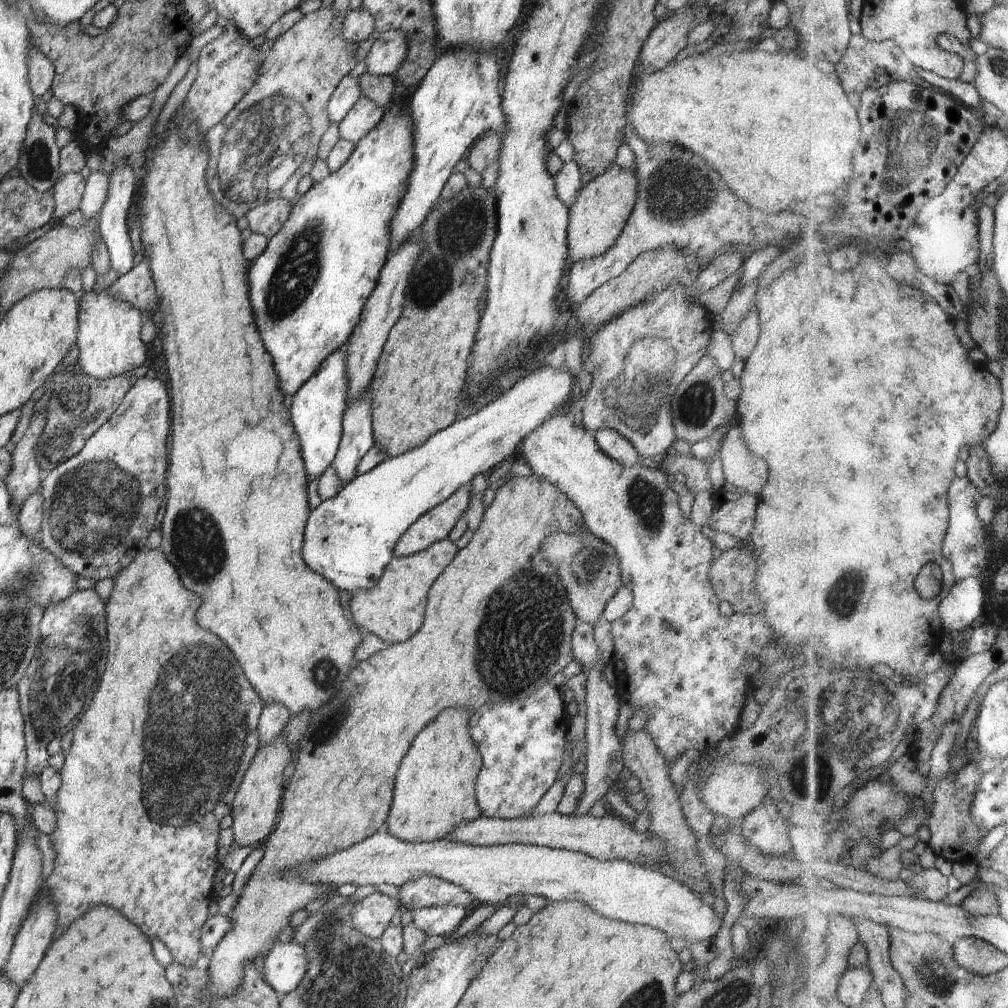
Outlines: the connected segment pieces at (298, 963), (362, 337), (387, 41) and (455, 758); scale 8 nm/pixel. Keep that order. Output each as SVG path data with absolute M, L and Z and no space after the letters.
M276 941L264 958L264 983L281 996L296 990L306 976L308 956L300 944Z
M416 240L414 242L406 241L400 248L390 252L384 267L380 270L376 288L366 300L359 322L345 345L346 376L348 376L347 404L354 402L354 400L360 400L364 396L364 392L369 390L379 357L382 355L386 340L388 340L388 334L394 324L400 320L402 310L404 310L404 292L406 292L409 284L408 278L411 278L412 268L414 268L416 260L420 258L422 250L424 250L424 246L420 242L416 242Z
M402 32L382 33L380 38L376 38L364 60L367 66L366 74L393 76L394 72L400 68L400 64L406 60L406 52L408 52L408 46Z
M446 708L432 720L412 742L408 756L404 756L394 786L394 800L384 824L387 834L406 843L428 843L446 839L446 836L463 822L482 816L476 799L476 782L482 769L482 758L472 738L468 736L468 712L462 708Z

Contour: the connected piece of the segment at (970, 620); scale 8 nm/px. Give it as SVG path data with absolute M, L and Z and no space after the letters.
M968 578L968 580L956 584L956 588L952 590L952 596L948 596L940 606L945 633L964 632L984 614L986 604L988 604L988 590L980 578Z

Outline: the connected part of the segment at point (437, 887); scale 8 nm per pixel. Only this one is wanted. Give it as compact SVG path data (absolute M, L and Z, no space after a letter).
M422 876L400 886L399 894L401 907L414 911L448 904L468 908L474 901L474 896L466 888L434 876Z

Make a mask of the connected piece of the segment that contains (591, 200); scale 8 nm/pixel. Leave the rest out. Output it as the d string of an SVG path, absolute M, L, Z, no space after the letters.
M616 162L612 168L581 188L568 212L567 248L570 264L598 258L616 244L636 204L636 186L638 180L635 174L622 169L620 163Z

